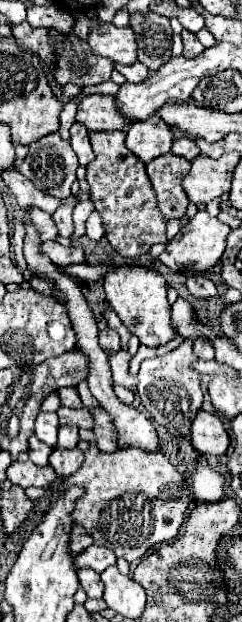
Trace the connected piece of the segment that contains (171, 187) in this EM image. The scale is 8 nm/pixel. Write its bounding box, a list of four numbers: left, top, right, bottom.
[147,153,191,219]

